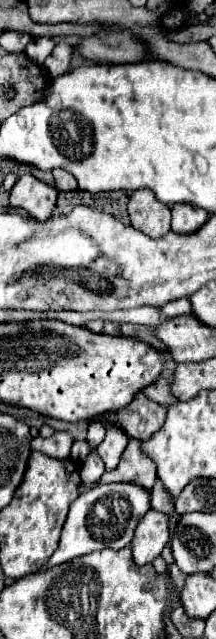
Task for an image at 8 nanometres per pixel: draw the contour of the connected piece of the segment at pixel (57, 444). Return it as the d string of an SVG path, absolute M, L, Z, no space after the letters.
M58 431L54 433L52 437L44 439L44 437L36 437L32 439L32 449L36 451L42 451L50 457L68 457L70 455L70 447L72 447L74 439L70 433L64 433L64 431Z

